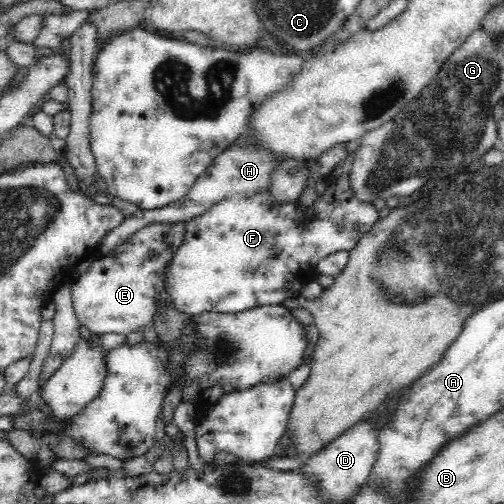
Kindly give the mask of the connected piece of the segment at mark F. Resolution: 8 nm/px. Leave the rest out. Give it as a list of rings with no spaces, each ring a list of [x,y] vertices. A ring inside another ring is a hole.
[[[328,176],[326,183],[319,188],[319,197],[314,202],[311,210],[301,210],[296,203],[284,204],[284,206],[272,205],[270,192],[264,194],[256,194],[252,198],[232,197],[222,200],[221,203],[215,204],[204,216],[198,216],[194,220],[186,223],[185,241],[180,245],[180,248],[175,252],[175,255],[169,262],[167,273],[165,274],[166,287],[168,287],[168,295],[172,299],[172,305],[180,312],[189,314],[190,316],[201,315],[202,313],[237,313],[250,310],[251,308],[263,307],[266,305],[282,305],[284,301],[290,298],[297,298],[301,295],[302,286],[308,283],[314,274],[314,269],[319,260],[326,258],[333,252],[340,250],[351,251],[355,244],[358,244],[359,238],[368,233],[374,224],[378,221],[379,213],[376,212],[374,205],[360,203],[354,197],[350,189],[349,176],[344,176],[338,180],[338,184],[332,182],[332,177]]]

